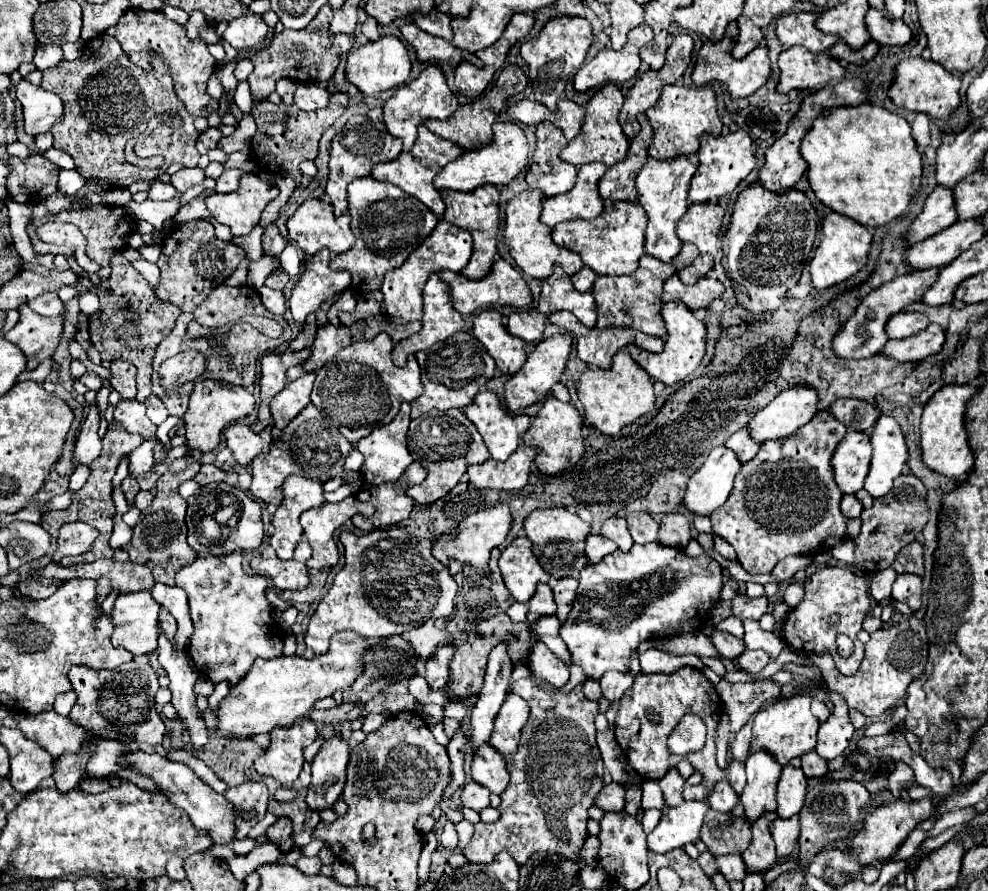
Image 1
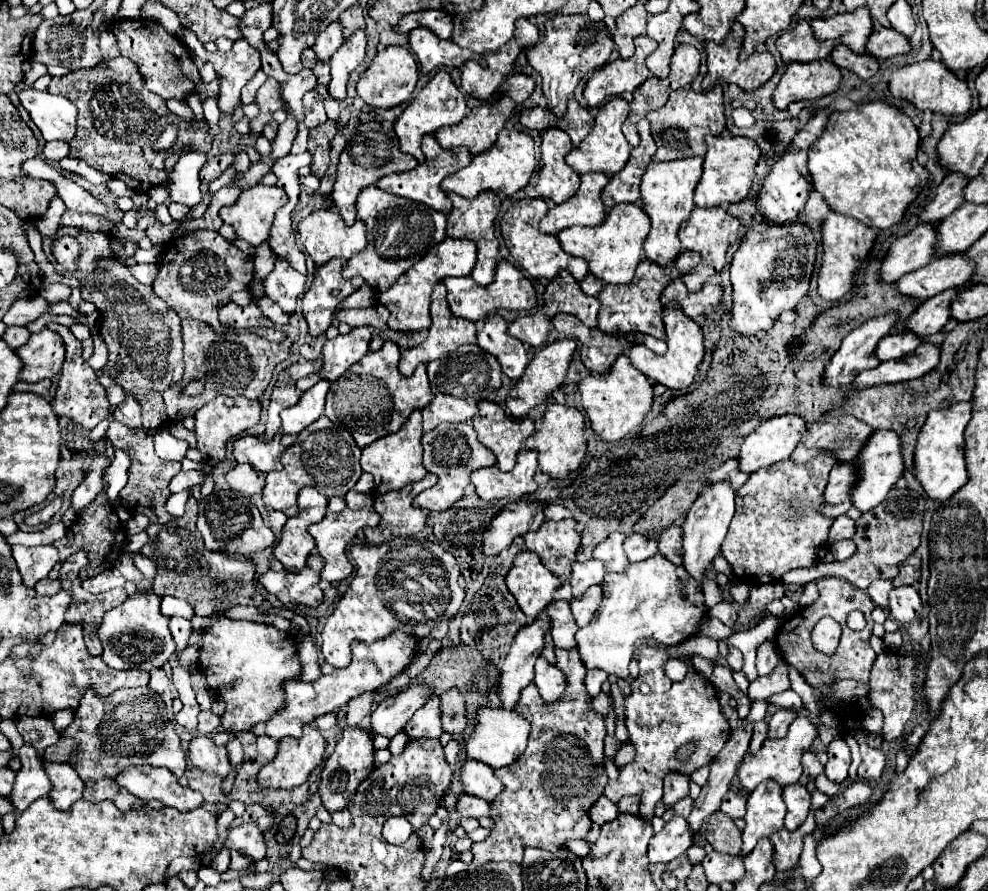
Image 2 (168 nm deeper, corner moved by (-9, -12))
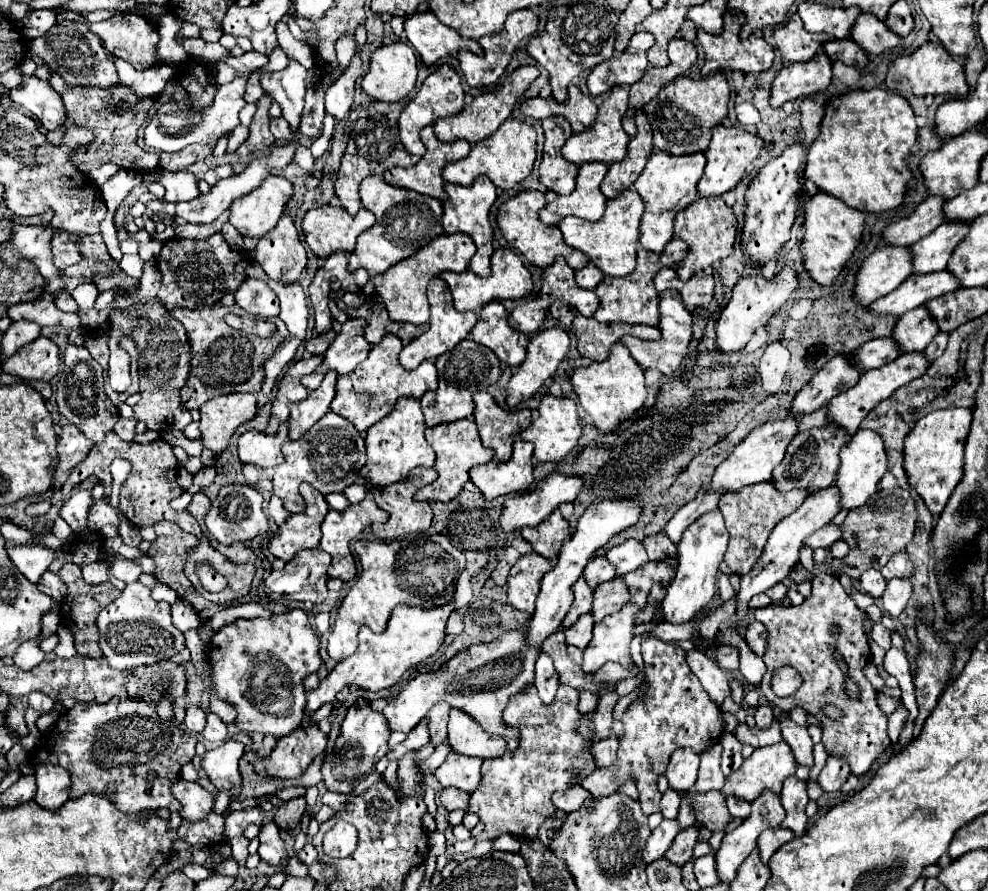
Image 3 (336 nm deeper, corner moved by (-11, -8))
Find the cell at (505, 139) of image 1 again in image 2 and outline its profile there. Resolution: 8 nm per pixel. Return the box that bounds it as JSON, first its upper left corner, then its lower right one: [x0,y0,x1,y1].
[441,128,537,198]

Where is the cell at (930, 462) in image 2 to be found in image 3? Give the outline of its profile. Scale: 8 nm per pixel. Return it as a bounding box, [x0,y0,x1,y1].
[905,408,971,514]

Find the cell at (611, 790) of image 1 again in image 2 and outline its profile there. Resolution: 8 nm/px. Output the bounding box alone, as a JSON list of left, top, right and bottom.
[589,796,619,824]

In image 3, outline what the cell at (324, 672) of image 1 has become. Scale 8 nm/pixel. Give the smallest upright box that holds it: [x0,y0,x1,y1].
[305,602,453,716]

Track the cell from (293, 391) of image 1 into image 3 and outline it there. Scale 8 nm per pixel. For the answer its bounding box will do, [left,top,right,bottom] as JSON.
[289,370,337,440]

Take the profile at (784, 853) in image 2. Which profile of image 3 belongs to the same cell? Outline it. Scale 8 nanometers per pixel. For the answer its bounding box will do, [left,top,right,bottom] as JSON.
[759,828,795,864]

